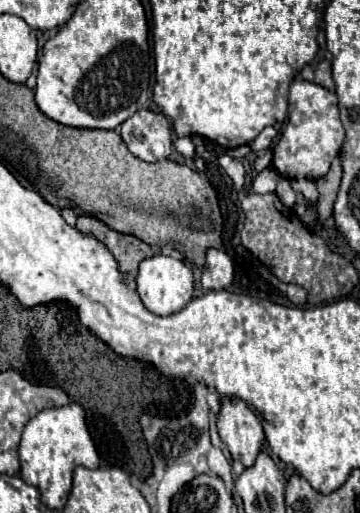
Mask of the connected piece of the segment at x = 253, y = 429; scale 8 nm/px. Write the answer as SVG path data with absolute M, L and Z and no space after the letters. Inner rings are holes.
M221 398L217 430L233 460L239 460L243 466L251 466L255 462L265 434L259 418L243 400Z

